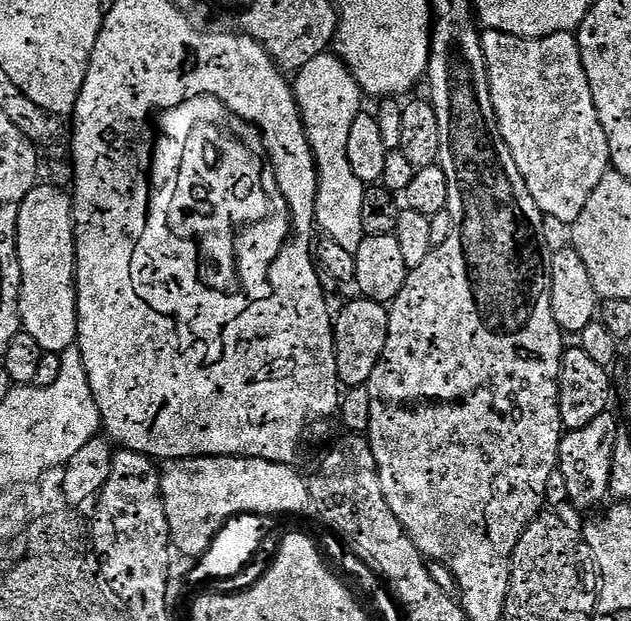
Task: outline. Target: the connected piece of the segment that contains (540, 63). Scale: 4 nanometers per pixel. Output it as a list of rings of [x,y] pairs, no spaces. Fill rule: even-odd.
[[[498,27],[481,34],[482,50],[490,84],[494,114],[516,167],[524,175],[524,183],[540,211],[551,222],[573,223],[584,211],[590,196],[611,168],[610,144],[596,109],[592,87],[582,62],[581,47],[574,33],[557,33],[551,37],[513,37]]]

